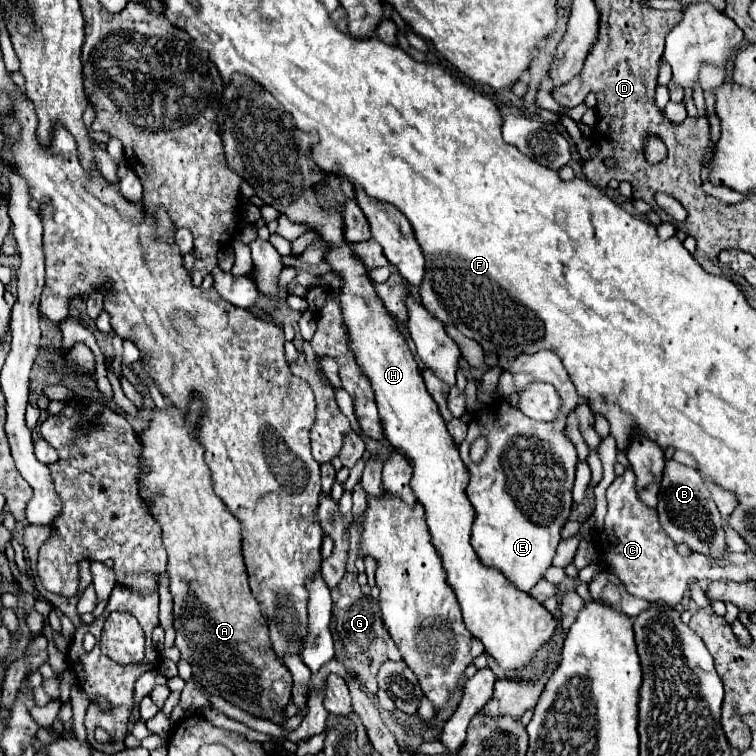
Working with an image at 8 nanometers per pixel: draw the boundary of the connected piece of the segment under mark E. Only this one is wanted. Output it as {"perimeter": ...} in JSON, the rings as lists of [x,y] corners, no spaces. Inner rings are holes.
{"perimeter":[[[540,350],[536,354],[524,354],[514,360],[510,366],[510,372],[514,374],[516,390],[526,390],[534,382],[552,382],[556,390],[562,396],[564,408],[560,416],[554,422],[536,422],[532,418],[526,418],[520,408],[518,408],[518,398],[506,398],[500,400],[498,404],[490,406],[484,414],[476,414],[474,420],[468,424],[468,436],[460,444],[460,456],[470,472],[470,482],[466,488],[468,500],[472,502],[474,510],[478,512],[478,518],[474,520],[472,526],[472,546],[480,558],[482,564],[500,570],[518,590],[530,592],[536,582],[544,578],[544,572],[552,566],[552,560],[556,556],[556,546],[560,542],[560,532],[562,526],[566,524],[570,510],[572,510],[572,484],[574,484],[574,472],[576,472],[576,450],[564,436],[564,426],[566,426],[566,412],[574,408],[580,402],[580,396],[562,364],[562,360],[548,350]],[[478,436],[486,436],[490,442],[490,448],[480,464],[470,462],[470,444]]]}

